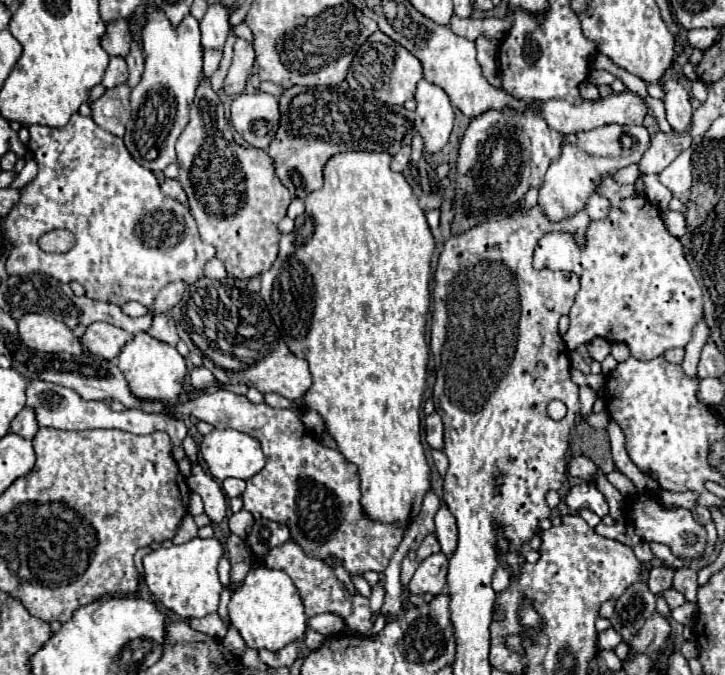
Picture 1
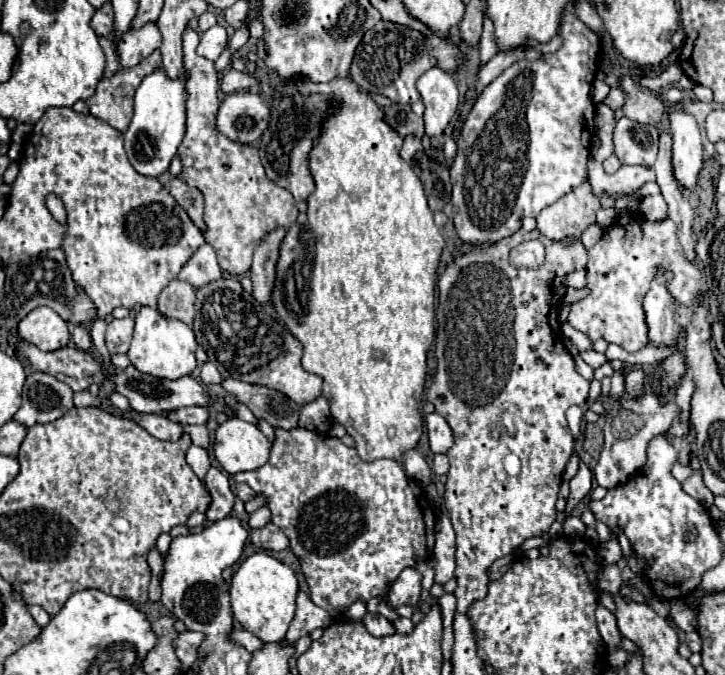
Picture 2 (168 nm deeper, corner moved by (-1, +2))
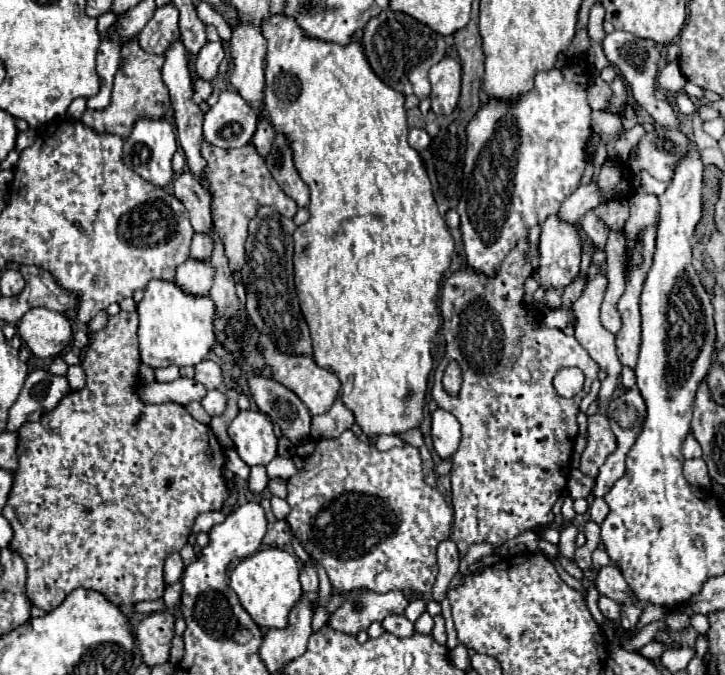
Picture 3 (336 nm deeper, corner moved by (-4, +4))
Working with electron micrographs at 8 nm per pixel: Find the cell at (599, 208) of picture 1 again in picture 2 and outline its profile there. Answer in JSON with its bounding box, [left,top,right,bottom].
[596,207,618,227]

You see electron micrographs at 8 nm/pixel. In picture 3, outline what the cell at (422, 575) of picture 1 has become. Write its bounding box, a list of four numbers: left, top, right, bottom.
[327,591,409,635]

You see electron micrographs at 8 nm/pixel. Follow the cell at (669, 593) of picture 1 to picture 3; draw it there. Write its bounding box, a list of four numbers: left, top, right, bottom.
[691,613,709,635]

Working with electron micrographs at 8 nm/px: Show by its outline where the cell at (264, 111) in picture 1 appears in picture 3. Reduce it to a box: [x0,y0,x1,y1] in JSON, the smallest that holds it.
[203,91,257,149]

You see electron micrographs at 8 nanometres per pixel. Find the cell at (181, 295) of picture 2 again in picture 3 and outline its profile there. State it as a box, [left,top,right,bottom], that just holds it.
[175,257,215,295]

